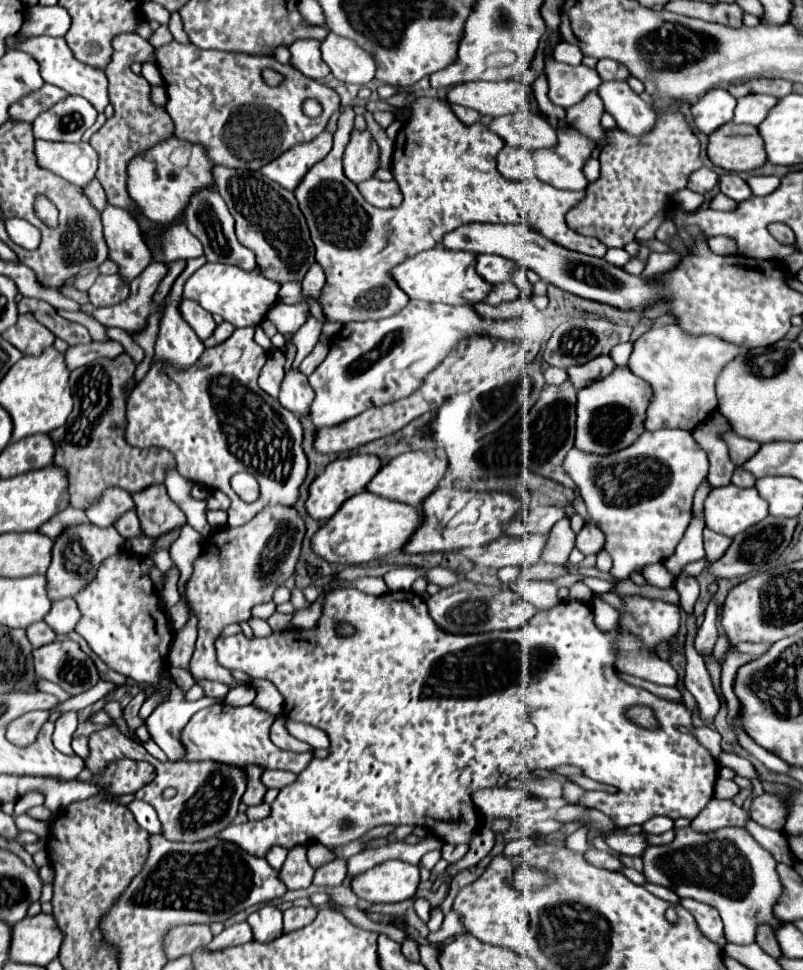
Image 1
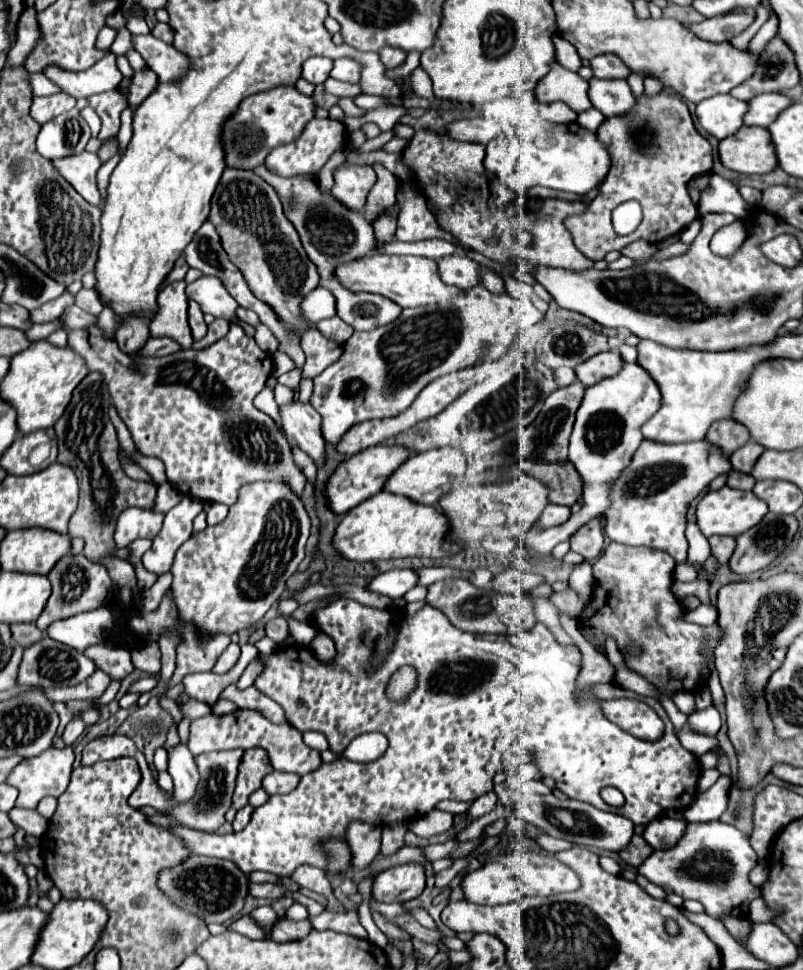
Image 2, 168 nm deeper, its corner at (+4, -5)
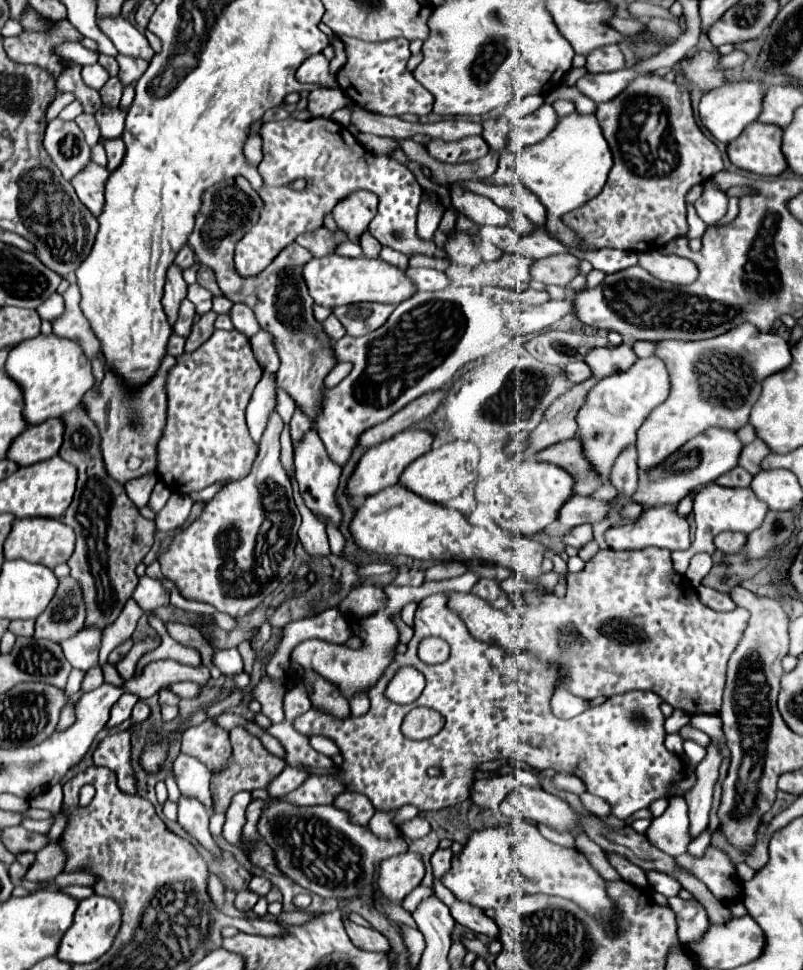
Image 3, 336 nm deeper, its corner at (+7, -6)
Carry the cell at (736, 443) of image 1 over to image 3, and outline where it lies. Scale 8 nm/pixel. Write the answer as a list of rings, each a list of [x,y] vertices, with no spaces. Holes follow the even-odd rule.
[[[754,439],[750,445],[744,445],[738,465],[744,467],[750,475],[756,475],[760,471],[760,461],[770,453],[768,445],[762,439]]]

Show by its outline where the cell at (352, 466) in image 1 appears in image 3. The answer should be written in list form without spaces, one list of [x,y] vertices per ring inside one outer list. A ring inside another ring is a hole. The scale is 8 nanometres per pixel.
[[[406,429],[398,435],[394,435],[392,439],[372,447],[366,451],[366,455],[362,455],[362,459],[358,461],[352,477],[348,479],[346,485],[346,495],[348,497],[370,497],[372,493],[378,493],[390,485],[396,485],[402,471],[420,455],[424,455],[432,445],[432,435],[428,431],[420,431],[420,429]]]

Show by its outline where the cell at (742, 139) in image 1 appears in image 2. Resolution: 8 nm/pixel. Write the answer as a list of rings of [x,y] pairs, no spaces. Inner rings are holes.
[[[743,126],[719,144],[721,162],[741,174],[767,174],[779,166],[767,128]]]

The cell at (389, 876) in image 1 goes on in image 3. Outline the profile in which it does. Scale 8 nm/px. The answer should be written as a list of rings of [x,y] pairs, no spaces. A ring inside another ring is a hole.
[[[408,851],[404,855],[396,855],[380,863],[378,887],[386,899],[390,899],[392,903],[402,903],[404,897],[420,885],[422,877],[424,863],[420,855]]]

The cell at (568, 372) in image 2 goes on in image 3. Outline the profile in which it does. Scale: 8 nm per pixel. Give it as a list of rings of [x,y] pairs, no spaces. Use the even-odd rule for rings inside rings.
[[[584,361],[568,363],[568,367],[566,367],[564,371],[566,371],[566,375],[568,375],[568,379],[570,379],[572,383],[582,383],[582,381],[586,381],[586,379],[592,375],[590,369],[588,369],[588,365],[586,365]]]

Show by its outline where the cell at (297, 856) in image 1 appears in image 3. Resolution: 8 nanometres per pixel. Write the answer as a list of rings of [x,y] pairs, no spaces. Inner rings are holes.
[[[244,889],[244,891],[240,891],[240,893],[236,895],[234,905],[236,905],[238,909],[242,909],[242,911],[250,911],[250,909],[256,905],[258,899],[260,899],[260,895],[256,895],[256,893],[250,891],[250,889]]]

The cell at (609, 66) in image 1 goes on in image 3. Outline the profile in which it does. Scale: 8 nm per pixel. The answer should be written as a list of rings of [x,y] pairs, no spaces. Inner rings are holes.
[[[608,45],[594,49],[586,59],[586,69],[590,73],[610,73],[624,67],[624,55],[618,45]]]

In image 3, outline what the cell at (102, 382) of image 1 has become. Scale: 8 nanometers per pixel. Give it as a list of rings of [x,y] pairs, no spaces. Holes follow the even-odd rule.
[[[80,403],[76,409],[66,413],[64,417],[64,441],[60,447],[60,457],[64,457],[68,463],[72,463],[78,471],[78,483],[74,501],[66,509],[66,513],[60,517],[60,521],[74,529],[76,533],[76,549],[72,557],[68,559],[70,575],[80,581],[86,601],[86,625],[96,625],[100,629],[114,623],[118,613],[122,611],[124,603],[130,599],[132,591],[136,589],[136,565],[142,561],[142,557],[150,551],[154,543],[154,521],[140,515],[140,509],[130,501],[126,487],[120,487],[120,483],[108,479],[108,471],[104,471],[104,461],[100,459],[100,431],[96,431],[96,423],[88,419],[88,413],[84,411],[84,403]]]

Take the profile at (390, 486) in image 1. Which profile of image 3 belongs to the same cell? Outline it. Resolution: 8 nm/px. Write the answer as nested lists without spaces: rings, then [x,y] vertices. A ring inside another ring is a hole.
[[[454,441],[454,443],[446,443],[440,445],[438,449],[430,449],[424,457],[418,457],[416,461],[412,461],[402,477],[400,477],[400,485],[412,489],[412,493],[434,501],[434,503],[446,503],[448,499],[454,499],[462,493],[462,489],[476,477],[476,467],[478,467],[478,447],[474,443],[466,443],[466,441]]]

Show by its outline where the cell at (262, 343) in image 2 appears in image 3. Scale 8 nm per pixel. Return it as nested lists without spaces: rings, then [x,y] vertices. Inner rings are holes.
[[[234,303],[232,311],[230,311],[230,317],[232,317],[234,327],[236,327],[240,333],[244,333],[248,339],[250,339],[250,335],[254,335],[256,331],[260,331],[260,325],[258,325],[256,317],[252,315],[250,307],[246,307],[246,305],[242,305],[242,303]]]

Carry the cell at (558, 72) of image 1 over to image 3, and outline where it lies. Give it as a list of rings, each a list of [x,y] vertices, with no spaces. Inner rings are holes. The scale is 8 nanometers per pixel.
[[[544,103],[532,115],[526,115],[516,125],[512,125],[506,149],[518,151],[518,149],[522,149],[526,145],[538,143],[540,139],[544,139],[554,129],[556,123],[558,123],[556,111],[552,109],[550,103]]]

